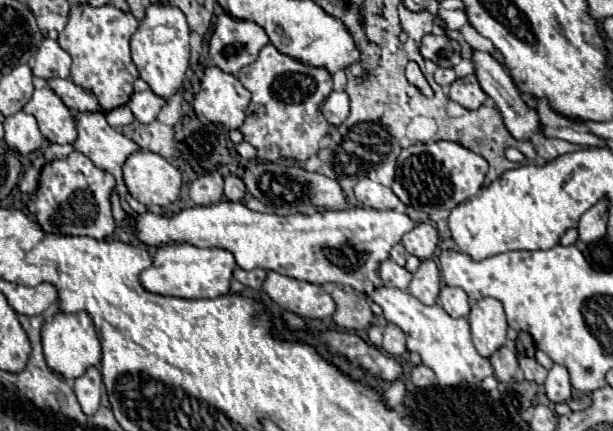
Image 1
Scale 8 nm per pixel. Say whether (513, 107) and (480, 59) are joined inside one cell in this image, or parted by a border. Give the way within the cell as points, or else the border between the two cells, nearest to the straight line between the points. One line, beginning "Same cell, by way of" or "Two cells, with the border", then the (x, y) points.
Same cell, by way of (508, 86)

